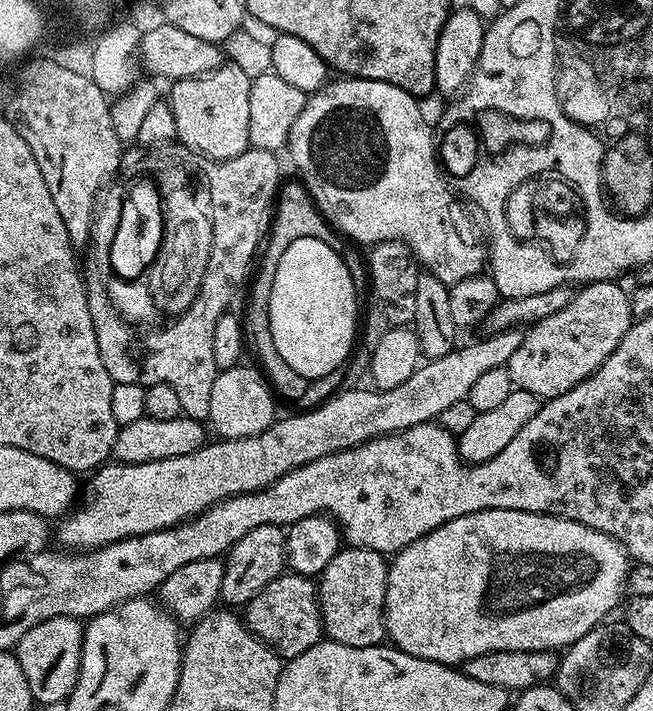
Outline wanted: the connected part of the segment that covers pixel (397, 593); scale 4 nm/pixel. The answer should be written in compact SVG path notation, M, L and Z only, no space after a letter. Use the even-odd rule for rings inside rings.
M482 510L474 514L466 514L462 518L454 518L410 542L410 546L391 557L388 565L388 581L386 582L386 602L384 603L384 630L387 639L397 648L414 658L422 658L439 664L463 665L470 658L478 658L478 654L490 654L494 650L518 650L519 652L550 652L567 650L578 638L585 636L600 624L609 619L608 616L616 607L621 607L628 587L630 557L628 551L610 534L602 534L602 530L594 530L590 526L582 526L582 522L567 520L547 512L523 512L522 510Z

